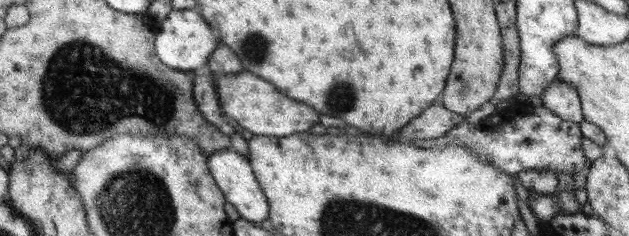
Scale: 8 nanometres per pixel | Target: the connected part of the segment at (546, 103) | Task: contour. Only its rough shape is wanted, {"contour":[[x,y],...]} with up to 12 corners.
{"contour":[[561,79],[551,82],[543,107],[568,122],[585,119],[579,91]]}

